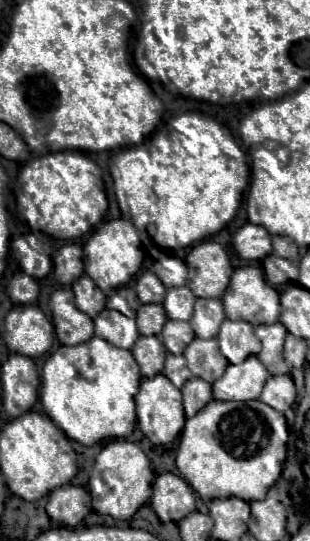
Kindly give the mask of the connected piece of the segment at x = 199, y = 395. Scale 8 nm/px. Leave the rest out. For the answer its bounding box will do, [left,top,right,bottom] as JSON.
[181,377,213,417]

